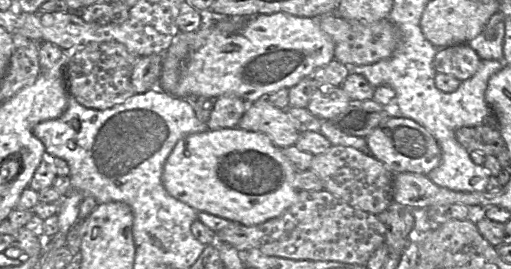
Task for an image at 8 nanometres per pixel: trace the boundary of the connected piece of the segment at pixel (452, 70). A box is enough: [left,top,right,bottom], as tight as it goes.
[434,44,481,82]

